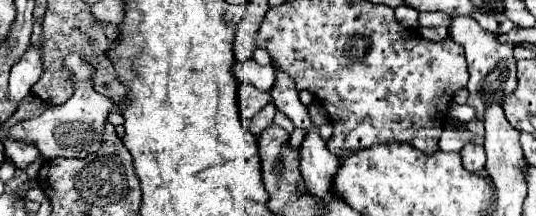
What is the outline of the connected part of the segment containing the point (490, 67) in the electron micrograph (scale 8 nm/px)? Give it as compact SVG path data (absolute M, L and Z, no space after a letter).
M453 17L449 35L453 37L453 41L457 41L465 49L467 67L471 75L467 83L467 89L469 89L467 105L475 109L477 119L485 119L485 111L493 103L503 105L503 101L517 89L517 69L515 69L515 59L513 59L513 45L497 43L497 35L481 29L473 17Z

